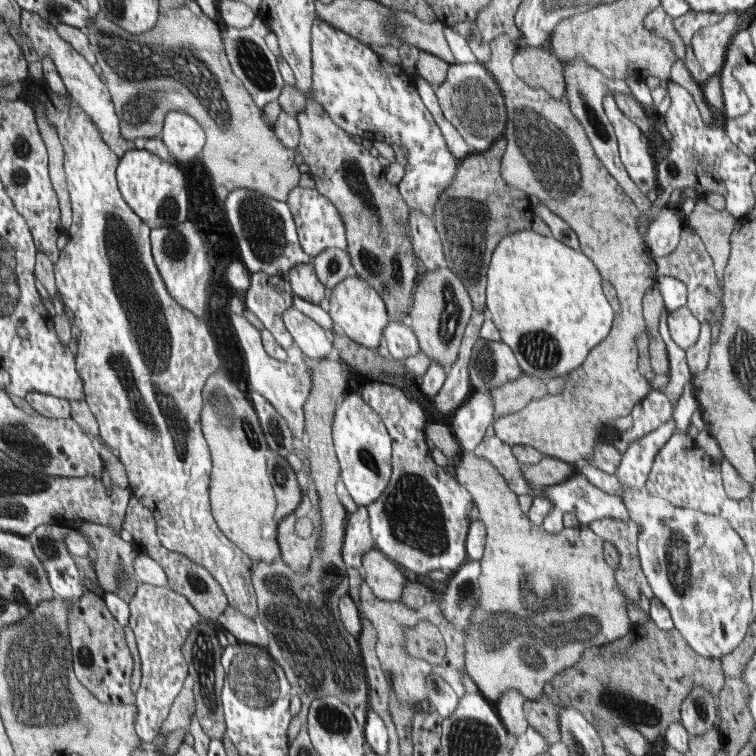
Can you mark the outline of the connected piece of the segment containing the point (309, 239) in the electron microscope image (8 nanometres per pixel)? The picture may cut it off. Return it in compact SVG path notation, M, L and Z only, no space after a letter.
M294 188L290 192L287 202L294 214L301 246L306 254L312 255L312 260L326 249L348 248L347 229L338 207L333 206L333 203L316 188Z

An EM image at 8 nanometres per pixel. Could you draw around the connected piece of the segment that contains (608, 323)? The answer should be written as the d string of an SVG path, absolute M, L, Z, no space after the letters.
M532 229L517 230L516 233L509 234L502 238L496 250L494 250L492 260L489 262L488 270L488 285L486 293L487 303L486 311L488 316L494 322L500 334L500 341L508 345L514 350L517 355L518 363L521 364L522 372L528 376L536 377L547 381L554 377L566 377L566 372L578 369L588 358L588 354L601 344L610 333L615 312L610 303L606 299L606 295L602 291L602 275L594 266L594 263L579 249L573 249L571 246L566 246L560 240L555 239L551 234L541 235Z

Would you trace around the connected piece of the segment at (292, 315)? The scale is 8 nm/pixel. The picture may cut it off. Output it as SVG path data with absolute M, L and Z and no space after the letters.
M292 306L284 312L283 322L293 342L313 361L335 354L333 342L325 327L314 322L309 315Z

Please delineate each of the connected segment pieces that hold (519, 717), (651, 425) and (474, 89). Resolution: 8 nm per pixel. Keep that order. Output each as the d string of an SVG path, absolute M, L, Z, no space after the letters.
M508 689L496 701L502 722L509 727L509 731L514 733L516 738L524 734L529 727L529 722L524 714L525 700L525 696L519 690Z
M659 391L649 393L631 411L632 427L618 433L612 445L623 456L631 442L646 436L649 432L668 422L669 418L673 418L674 413L675 406L670 404L666 394L662 394Z
M482 62L451 64L444 82L434 89L446 120L458 130L475 152L489 149L492 142L502 134L502 128L507 126L507 108L504 108L502 90Z

